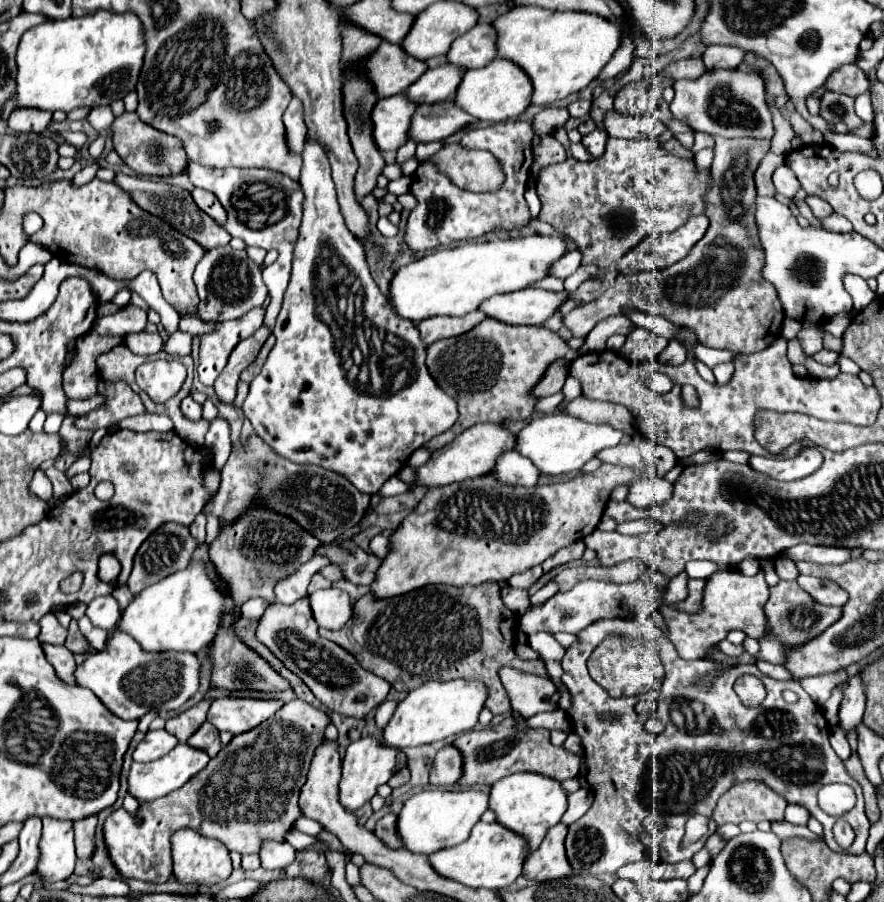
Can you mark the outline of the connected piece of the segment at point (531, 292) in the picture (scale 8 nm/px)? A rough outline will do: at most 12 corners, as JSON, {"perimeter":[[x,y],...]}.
{"perimeter":[[538,288],[496,294],[478,310],[504,324],[542,324],[566,298]]}

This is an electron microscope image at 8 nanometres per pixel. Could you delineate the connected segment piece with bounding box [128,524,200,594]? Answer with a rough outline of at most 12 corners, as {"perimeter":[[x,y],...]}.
{"perimeter":[[162,524],[134,556],[128,588],[184,570],[198,540],[184,524]]}

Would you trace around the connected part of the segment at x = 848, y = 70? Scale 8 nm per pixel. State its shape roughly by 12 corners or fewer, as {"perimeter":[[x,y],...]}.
{"perimeter":[[856,64],[836,68],[826,90],[852,98],[868,90],[868,76]]}

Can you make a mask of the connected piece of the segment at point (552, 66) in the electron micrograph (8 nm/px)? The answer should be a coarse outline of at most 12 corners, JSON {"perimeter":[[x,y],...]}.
{"perimeter":[[514,6],[492,22],[498,58],[534,106],[584,90],[620,28],[584,12]]}

